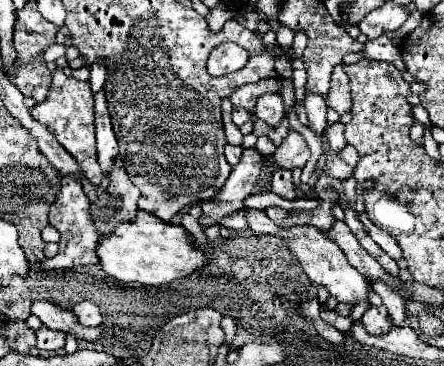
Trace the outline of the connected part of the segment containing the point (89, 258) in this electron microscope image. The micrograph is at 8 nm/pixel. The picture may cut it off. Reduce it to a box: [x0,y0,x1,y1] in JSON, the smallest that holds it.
[48,175,98,269]

